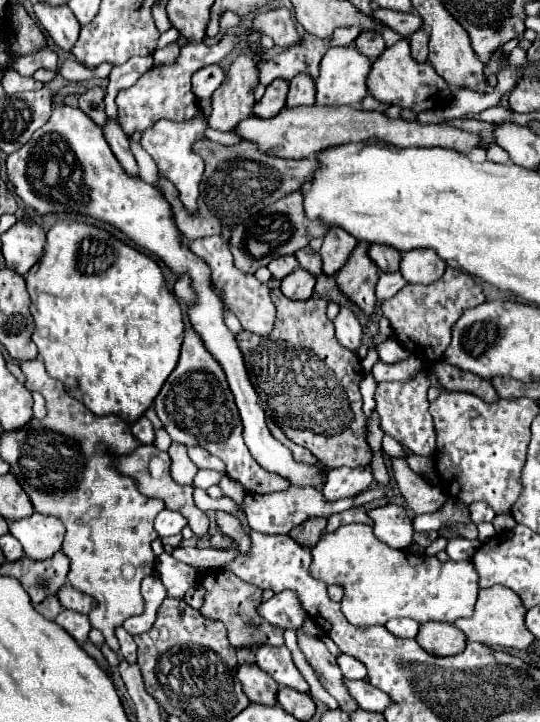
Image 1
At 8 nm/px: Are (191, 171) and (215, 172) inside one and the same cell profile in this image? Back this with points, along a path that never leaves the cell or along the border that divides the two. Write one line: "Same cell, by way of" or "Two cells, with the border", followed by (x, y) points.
Two cells, with the border (198, 211), (199, 184), (203, 179), (205, 163), (202, 157), (194, 151), (193, 146), (194, 143), (205, 138)

